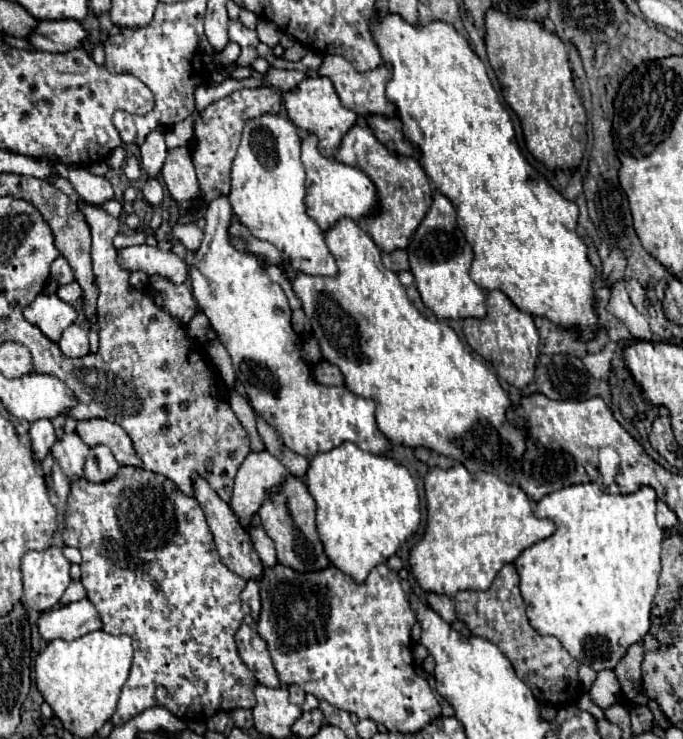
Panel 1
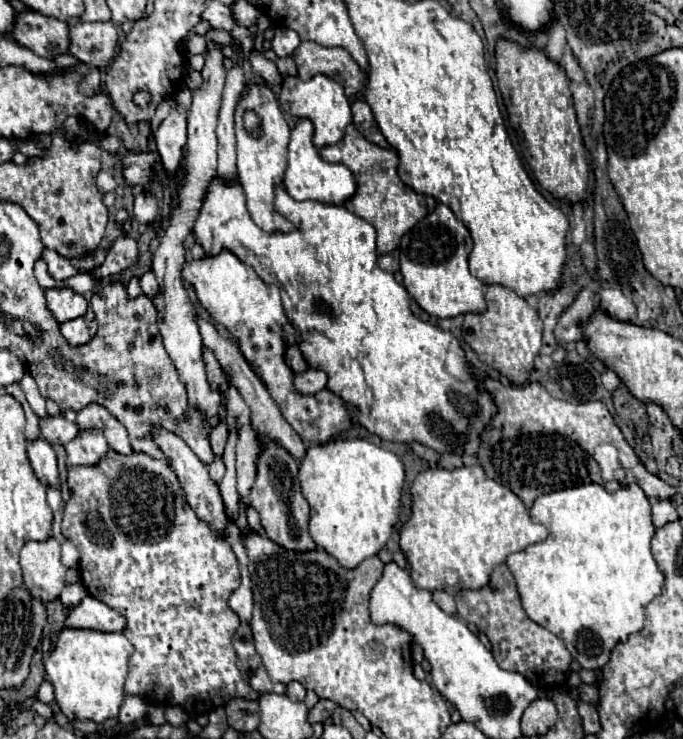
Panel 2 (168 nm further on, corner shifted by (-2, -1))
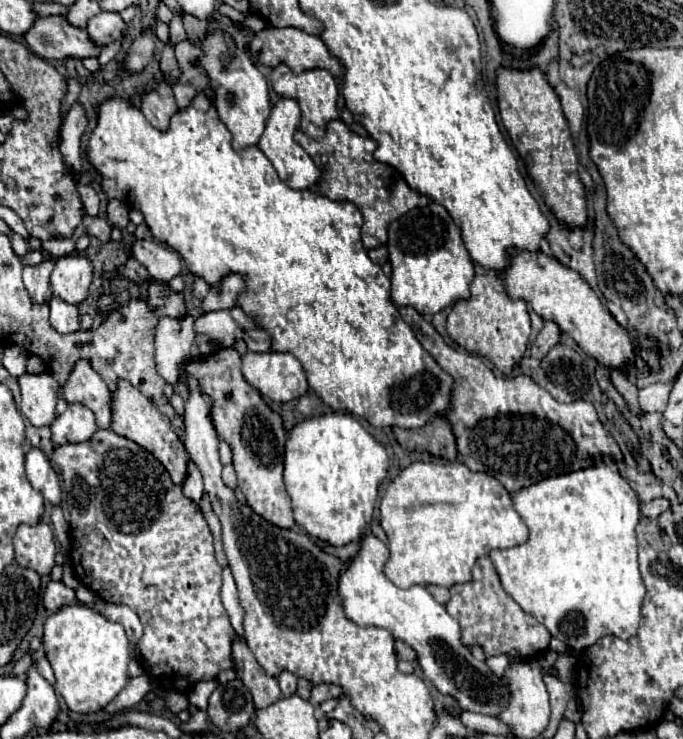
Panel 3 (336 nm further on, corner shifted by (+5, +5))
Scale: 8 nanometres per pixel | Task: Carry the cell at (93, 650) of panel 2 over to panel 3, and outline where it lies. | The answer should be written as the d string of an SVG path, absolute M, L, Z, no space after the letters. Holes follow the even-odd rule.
M73 604L73 606L65 606L57 612L53 612L47 622L45 622L45 636L43 636L43 648L47 654L47 660L53 666L55 672L55 690L63 696L67 708L71 712L97 712L103 710L127 684L127 666L129 666L129 642L125 636L123 626L109 622L105 616L101 616L99 612L91 610L85 604Z

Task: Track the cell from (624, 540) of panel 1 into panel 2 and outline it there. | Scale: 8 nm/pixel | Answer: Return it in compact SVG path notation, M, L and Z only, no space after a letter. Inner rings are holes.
M592 482L538 496L530 508L530 518L548 528L548 538L506 558L516 580L522 608L530 620L562 638L582 668L600 670L618 642L626 642L630 634L644 628L646 606L658 596L664 584L664 576L658 572L650 552L650 540L656 528L650 518L648 498L638 484L620 486L610 494L604 486Z

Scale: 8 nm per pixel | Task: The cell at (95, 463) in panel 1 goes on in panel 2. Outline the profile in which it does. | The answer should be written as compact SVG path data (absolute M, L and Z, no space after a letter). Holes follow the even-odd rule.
M88 428L88 430L78 430L78 436L68 442L66 454L68 454L68 464L78 466L78 464L96 464L106 452L108 444L106 438L102 436L100 430Z

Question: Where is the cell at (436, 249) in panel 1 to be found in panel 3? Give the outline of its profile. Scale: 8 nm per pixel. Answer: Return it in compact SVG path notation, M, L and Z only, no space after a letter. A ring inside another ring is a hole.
M431 202L429 206L415 208L415 210L407 212L405 216L401 216L399 220L395 220L389 226L387 248L389 248L389 262L393 268L391 300L395 306L413 306L421 314L437 314L443 308L455 304L457 300L471 298L469 286L475 276L473 262L469 260L469 254L461 240L461 230L453 224L451 216L447 214L447 210L441 204Z

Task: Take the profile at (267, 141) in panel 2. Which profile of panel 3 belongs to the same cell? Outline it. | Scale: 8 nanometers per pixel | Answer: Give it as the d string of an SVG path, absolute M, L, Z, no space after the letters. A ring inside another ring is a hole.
M223 32L207 34L205 40L201 42L201 48L205 52L201 64L207 70L211 84L215 88L215 108L219 112L221 122L233 134L231 144L235 146L235 150L245 150L247 146L259 144L259 138L263 136L267 118L271 114L269 86L265 76L255 68L255 64L245 54L245 50L239 50L233 44L233 38Z

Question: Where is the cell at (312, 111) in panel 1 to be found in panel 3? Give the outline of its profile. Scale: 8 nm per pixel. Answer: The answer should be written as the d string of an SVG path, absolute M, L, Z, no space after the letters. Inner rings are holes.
M279 64L273 68L269 82L281 98L293 98L299 104L299 108L301 108L301 130L307 136L311 136L315 140L323 138L327 122L339 118L339 110L337 110L339 90L337 90L335 78L327 70L305 70L301 74L295 74L285 64Z

